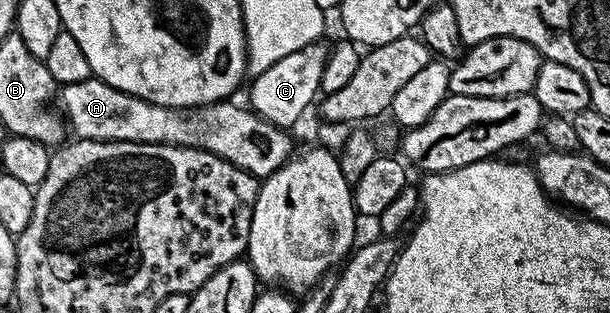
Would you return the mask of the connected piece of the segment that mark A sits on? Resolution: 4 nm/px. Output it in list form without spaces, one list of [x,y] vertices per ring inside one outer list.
[[[94,78],[85,82],[66,84],[62,87],[59,100],[63,102],[64,115],[72,133],[78,139],[105,141],[141,141],[144,144],[176,144],[179,147],[203,148],[206,152],[217,154],[225,161],[243,169],[248,175],[264,180],[276,170],[281,169],[292,159],[293,140],[291,134],[268,120],[261,119],[244,105],[237,106],[234,101],[219,101],[201,108],[167,108],[139,99],[128,92],[117,90],[103,80]]]

